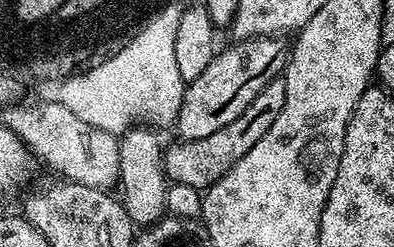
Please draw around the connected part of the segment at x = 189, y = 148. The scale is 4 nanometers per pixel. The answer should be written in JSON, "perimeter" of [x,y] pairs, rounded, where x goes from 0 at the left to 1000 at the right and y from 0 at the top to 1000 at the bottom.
{"perimeter":[[[708,316],[670,348],[670,364],[660,364],[660,381],[650,381],[645,409],[619,445],[619,462],[579,494],[579,510],[548,526],[548,543],[528,543],[528,559],[462,567],[434,599],[429,587],[416,615],[424,733],[505,769],[541,753],[581,680],[609,656],[609,640],[619,640],[619,623],[629,623],[629,607],[640,607],[640,591],[650,591],[650,575],[660,575],[660,559],[670,559],[670,543],[680,543],[690,494],[701,494],[711,445],[721,445],[723,409],[726,332]]]}

